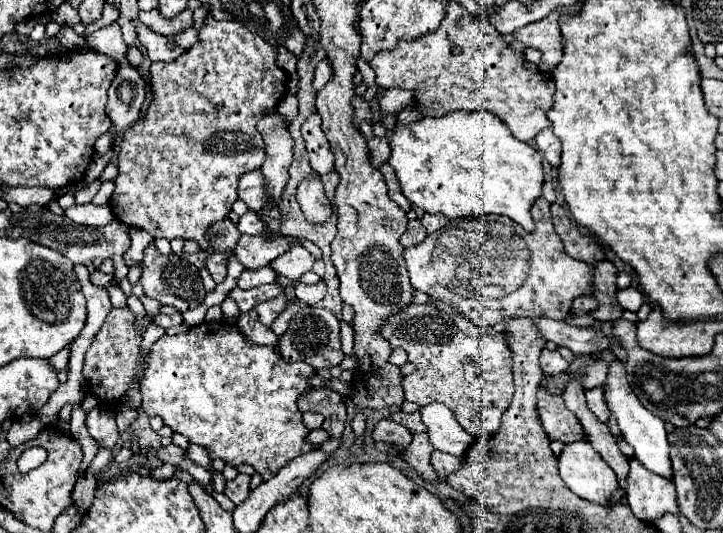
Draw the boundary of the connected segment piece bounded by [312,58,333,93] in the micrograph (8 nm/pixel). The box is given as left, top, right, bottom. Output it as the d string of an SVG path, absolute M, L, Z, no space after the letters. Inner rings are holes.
M326 58L318 63L315 70L314 80L312 82L314 90L318 93L325 84L331 79L333 70L330 61Z

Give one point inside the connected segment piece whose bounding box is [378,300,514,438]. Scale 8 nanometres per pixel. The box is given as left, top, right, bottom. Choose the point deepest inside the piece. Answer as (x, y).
(467, 368)

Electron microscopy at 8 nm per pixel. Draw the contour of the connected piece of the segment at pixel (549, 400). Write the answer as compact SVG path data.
M542 386L538 388L538 412L550 440L574 442L586 438L580 434L580 426L574 426L572 418L566 418L566 404L562 396L550 396L548 392L542 392Z

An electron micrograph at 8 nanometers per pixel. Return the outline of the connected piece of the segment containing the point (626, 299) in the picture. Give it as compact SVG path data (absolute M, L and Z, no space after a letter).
M630 286L626 290L618 290L618 302L622 304L624 310L632 310L632 312L638 312L638 308L644 304L644 296L638 288Z

